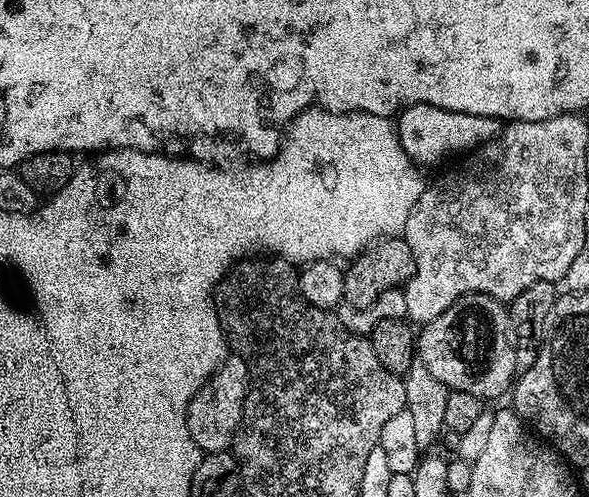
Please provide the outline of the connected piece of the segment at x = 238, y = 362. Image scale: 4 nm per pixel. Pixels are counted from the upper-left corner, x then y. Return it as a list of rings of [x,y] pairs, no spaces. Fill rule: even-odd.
[[[231,354],[223,361],[223,365],[203,383],[201,390],[197,390],[197,394],[192,396],[189,406],[185,409],[185,423],[189,426],[191,440],[197,442],[200,453],[226,452],[232,447],[235,431],[239,428],[239,423],[243,417],[243,407],[245,406],[247,387],[250,381],[251,375],[245,361],[239,356]]]

